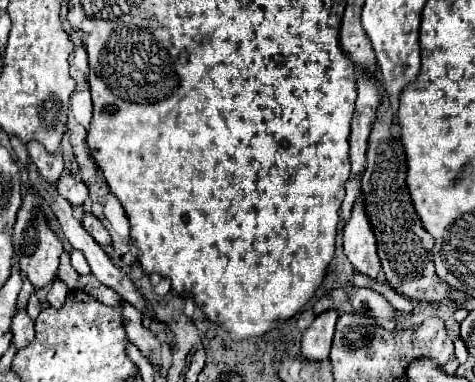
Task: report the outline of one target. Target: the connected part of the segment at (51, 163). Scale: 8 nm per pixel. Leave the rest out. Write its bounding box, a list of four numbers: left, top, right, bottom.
[28,144,64,186]

